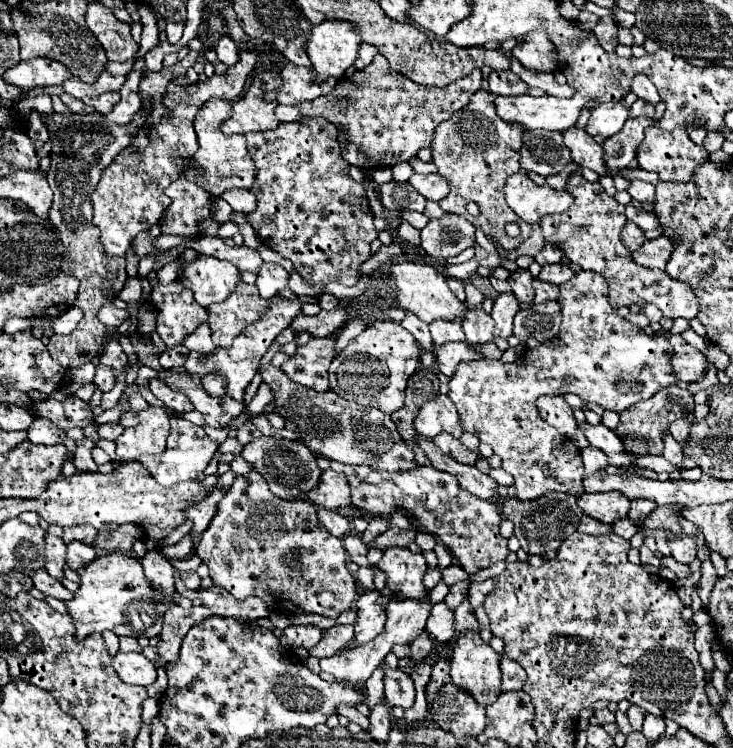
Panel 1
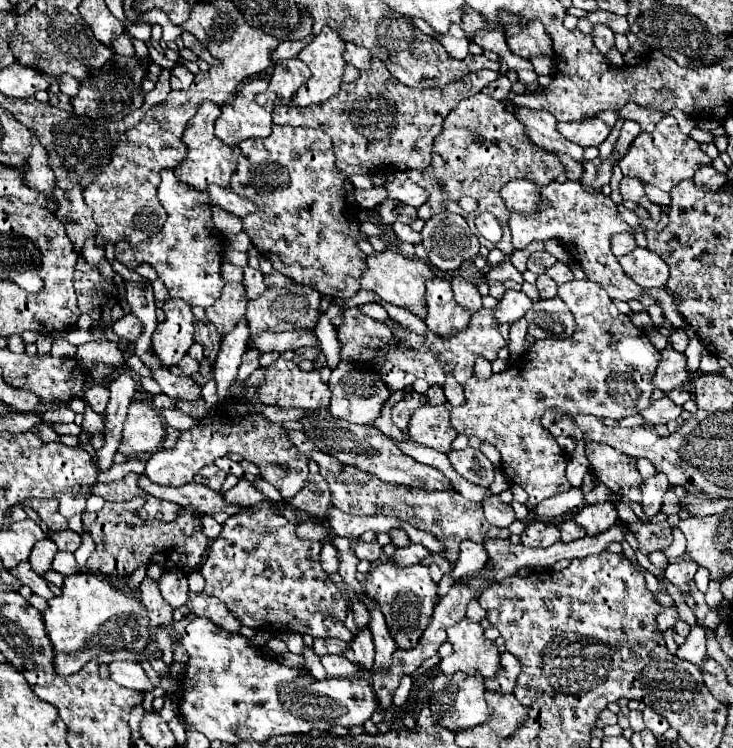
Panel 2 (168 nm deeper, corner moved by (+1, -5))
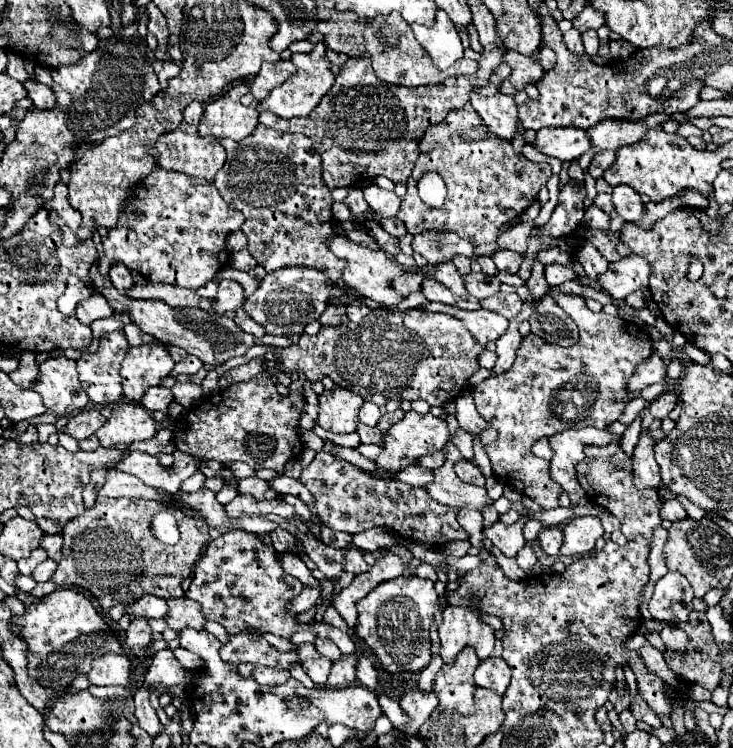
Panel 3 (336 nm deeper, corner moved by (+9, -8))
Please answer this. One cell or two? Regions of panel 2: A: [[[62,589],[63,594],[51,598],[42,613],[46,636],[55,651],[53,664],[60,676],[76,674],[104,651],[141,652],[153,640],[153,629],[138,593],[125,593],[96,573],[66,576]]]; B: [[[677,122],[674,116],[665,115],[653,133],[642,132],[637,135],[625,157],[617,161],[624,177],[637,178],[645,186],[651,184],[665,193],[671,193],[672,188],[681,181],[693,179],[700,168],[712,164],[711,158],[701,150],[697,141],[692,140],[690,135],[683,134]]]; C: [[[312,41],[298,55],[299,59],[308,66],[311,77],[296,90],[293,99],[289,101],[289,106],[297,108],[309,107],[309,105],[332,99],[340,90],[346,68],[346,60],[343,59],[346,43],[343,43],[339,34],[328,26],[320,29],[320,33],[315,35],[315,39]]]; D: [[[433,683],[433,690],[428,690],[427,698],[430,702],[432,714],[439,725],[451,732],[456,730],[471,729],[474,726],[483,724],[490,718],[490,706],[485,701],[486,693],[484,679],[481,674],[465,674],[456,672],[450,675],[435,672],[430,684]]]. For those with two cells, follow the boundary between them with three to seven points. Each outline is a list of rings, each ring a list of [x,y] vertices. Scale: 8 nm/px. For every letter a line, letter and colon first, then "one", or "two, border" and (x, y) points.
A: one
B: one
C: one
D: one

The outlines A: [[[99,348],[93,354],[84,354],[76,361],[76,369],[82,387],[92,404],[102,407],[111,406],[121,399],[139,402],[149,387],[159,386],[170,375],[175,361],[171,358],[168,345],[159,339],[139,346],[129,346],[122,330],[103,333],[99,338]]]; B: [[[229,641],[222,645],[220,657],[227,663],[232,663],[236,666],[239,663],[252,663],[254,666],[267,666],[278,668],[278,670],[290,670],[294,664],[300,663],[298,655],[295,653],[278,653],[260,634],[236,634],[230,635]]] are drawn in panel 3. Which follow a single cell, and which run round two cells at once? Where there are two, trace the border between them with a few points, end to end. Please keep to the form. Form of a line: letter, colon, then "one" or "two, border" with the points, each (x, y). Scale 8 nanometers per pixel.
A: two, border (130, 346), (124, 354), (119, 369), (123, 398)
B: one

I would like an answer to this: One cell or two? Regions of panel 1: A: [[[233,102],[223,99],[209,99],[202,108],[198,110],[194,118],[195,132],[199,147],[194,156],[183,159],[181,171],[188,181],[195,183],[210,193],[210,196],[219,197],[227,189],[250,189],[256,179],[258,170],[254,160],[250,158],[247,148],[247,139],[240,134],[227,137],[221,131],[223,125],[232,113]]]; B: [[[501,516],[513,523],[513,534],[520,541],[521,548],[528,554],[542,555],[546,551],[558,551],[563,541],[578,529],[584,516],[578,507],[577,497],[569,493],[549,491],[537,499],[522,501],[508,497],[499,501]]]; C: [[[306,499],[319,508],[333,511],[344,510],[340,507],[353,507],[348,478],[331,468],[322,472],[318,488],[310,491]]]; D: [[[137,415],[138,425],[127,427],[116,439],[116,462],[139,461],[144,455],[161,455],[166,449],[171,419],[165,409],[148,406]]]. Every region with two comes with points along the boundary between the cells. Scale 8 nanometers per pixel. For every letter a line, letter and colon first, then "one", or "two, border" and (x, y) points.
A: one
B: one
C: one
D: one

